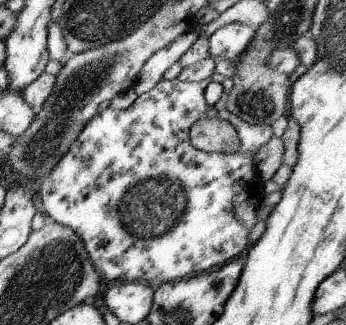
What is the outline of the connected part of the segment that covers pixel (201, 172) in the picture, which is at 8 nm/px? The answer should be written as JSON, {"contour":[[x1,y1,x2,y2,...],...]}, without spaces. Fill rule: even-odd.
{"contour":[[212,73,200,82,160,79,127,108,112,110,106,107,100,110,88,120,66,154,35,186,42,214,47,220,78,234,90,262,104,268,98,272,102,278,116,282,141,282,154,290,161,284,218,268,236,259,249,246,248,234,256,222,256,210,265,195,252,154,274,134,270,125,248,124,226,110,226,97,232,83,231,79,218,73],[212,80,223,86,222,96,214,106,208,106,204,89],[209,117,220,117,232,125,240,142,236,152,202,152,190,144,192,124]]}

